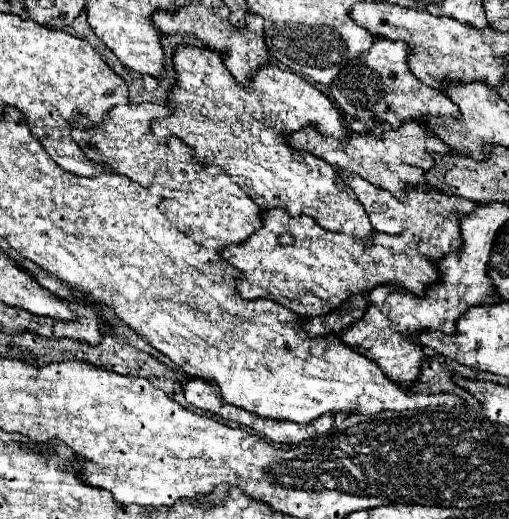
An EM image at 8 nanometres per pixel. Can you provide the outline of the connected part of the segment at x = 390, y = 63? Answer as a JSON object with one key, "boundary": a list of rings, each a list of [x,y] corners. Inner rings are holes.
{"boundary":[[[377,37],[377,41],[361,53],[357,61],[345,65],[339,75],[331,83],[331,95],[341,109],[345,119],[359,119],[365,125],[349,125],[357,133],[367,133],[375,127],[377,121],[387,121],[393,129],[399,127],[401,121],[425,115],[443,115],[443,117],[459,117],[457,105],[443,93],[425,83],[421,83],[407,67],[409,47],[401,41],[387,41]]]}

